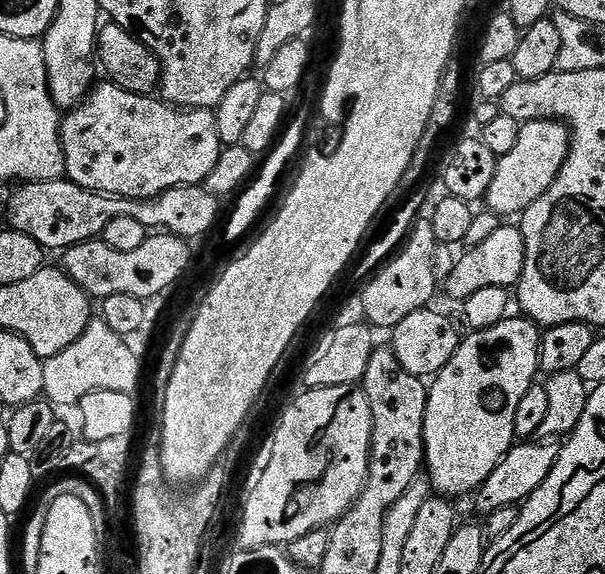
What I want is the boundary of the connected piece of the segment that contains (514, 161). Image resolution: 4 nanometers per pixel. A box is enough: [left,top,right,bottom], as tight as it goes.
[483,119,571,217]

